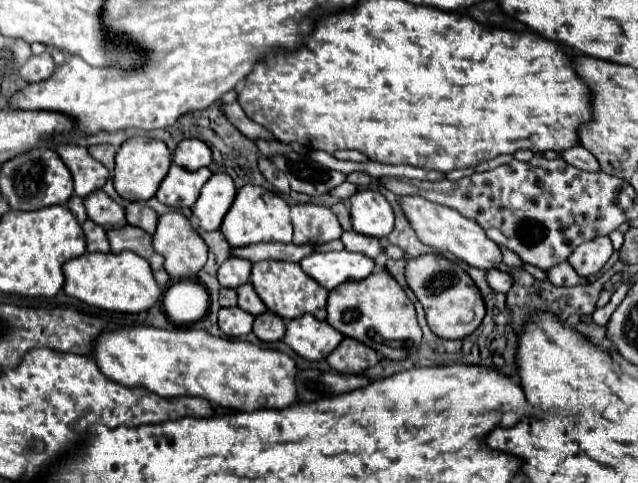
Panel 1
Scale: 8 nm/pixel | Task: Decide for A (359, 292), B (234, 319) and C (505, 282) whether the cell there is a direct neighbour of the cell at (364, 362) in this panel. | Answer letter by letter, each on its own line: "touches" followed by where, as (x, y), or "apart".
A: touches (365, 344)
B: apart
C: apart

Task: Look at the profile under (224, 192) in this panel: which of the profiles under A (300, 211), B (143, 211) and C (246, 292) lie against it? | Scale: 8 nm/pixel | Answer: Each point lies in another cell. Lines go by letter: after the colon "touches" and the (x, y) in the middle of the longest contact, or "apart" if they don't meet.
A: apart
B: apart
C: apart

